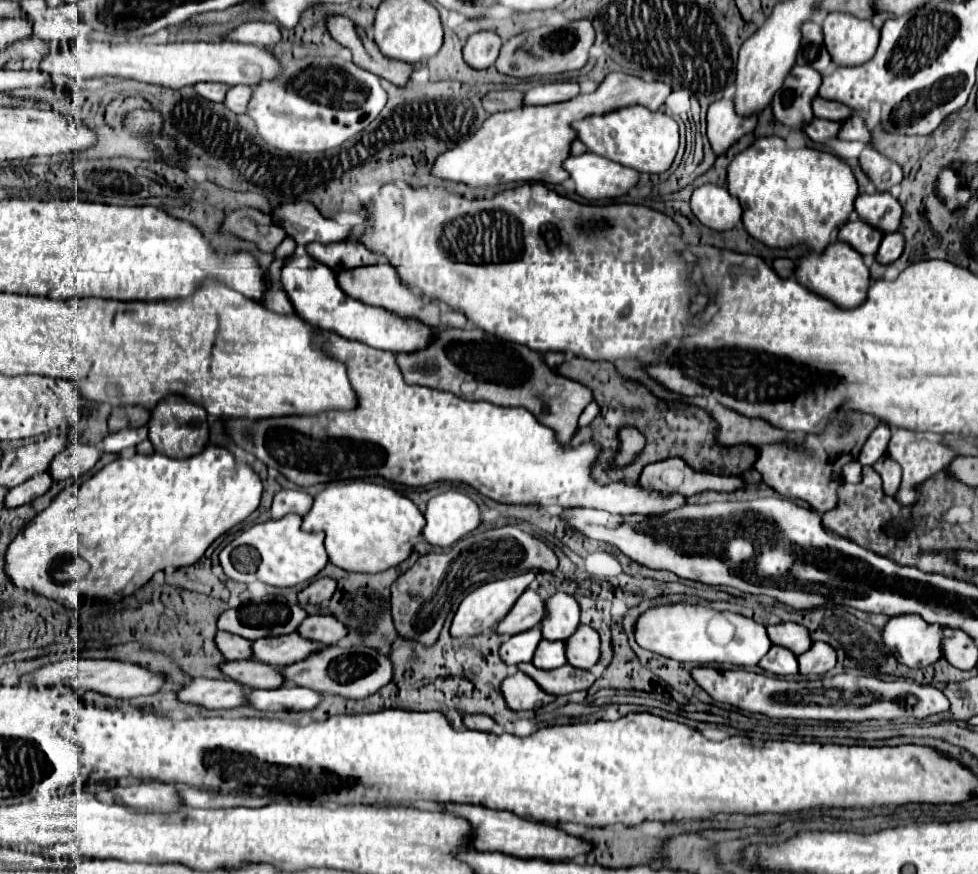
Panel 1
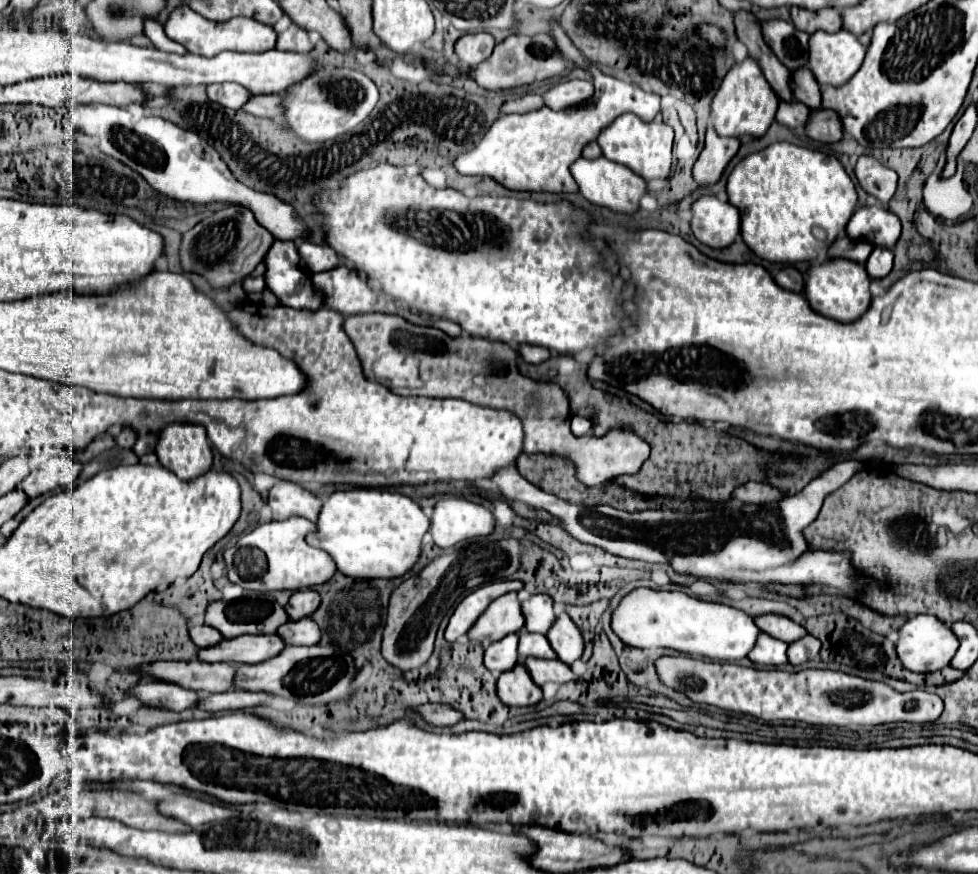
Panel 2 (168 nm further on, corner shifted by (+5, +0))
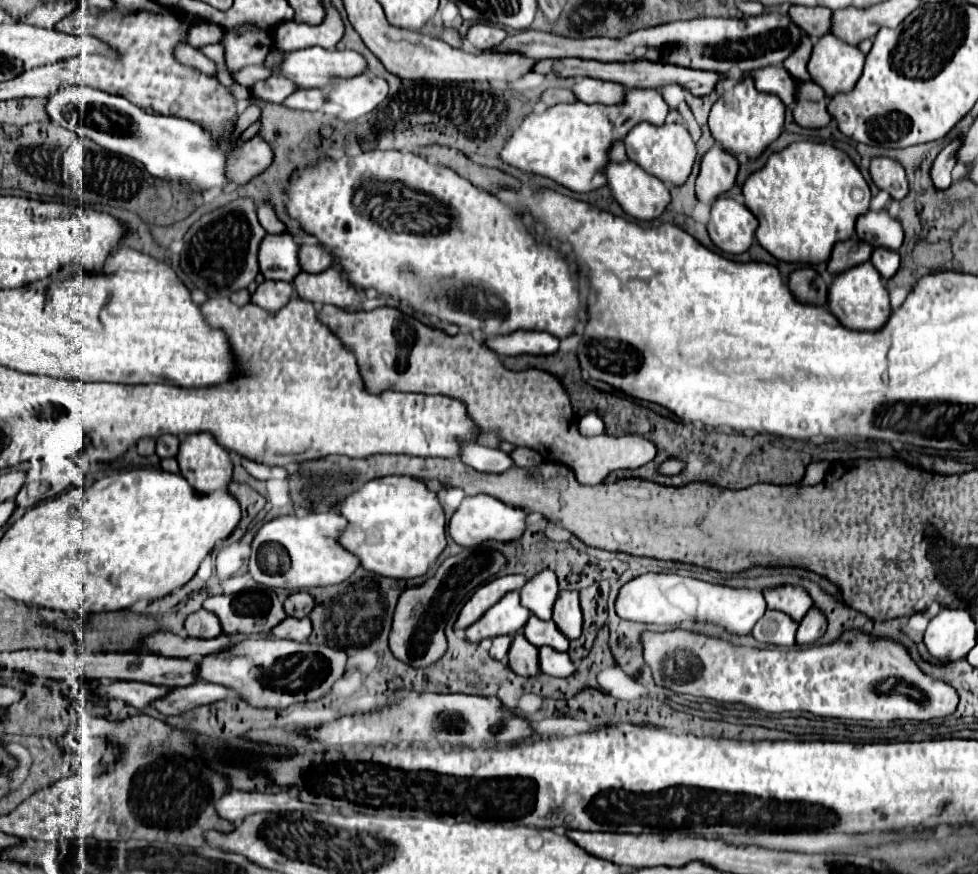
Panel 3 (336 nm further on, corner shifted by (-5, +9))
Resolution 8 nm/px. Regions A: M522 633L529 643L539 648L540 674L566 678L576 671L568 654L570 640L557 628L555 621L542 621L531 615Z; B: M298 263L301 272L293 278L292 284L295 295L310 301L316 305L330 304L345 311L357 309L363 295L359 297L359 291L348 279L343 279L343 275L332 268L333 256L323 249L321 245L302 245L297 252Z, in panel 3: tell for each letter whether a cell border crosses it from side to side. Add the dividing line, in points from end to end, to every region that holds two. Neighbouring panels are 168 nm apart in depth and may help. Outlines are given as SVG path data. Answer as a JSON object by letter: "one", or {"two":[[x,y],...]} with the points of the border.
{"A":{"two":[[539,648],[547,645],[567,652]]},"B":{"two":[[331,268],[315,273],[301,272]]}}

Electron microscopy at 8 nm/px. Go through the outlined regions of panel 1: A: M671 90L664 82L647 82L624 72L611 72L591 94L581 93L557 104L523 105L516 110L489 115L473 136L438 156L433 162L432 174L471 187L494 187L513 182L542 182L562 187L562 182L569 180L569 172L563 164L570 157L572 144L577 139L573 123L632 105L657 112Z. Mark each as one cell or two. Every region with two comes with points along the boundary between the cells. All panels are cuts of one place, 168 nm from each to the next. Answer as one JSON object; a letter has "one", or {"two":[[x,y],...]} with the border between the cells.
{"A":"one"}

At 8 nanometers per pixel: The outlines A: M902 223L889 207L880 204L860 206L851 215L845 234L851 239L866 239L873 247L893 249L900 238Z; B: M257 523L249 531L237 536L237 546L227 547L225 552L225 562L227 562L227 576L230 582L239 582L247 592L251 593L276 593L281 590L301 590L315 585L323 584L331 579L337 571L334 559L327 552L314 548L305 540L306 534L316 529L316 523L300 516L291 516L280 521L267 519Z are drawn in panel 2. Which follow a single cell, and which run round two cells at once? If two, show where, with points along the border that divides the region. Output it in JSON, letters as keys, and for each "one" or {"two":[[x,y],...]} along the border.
{"A":"one","B":"one"}

